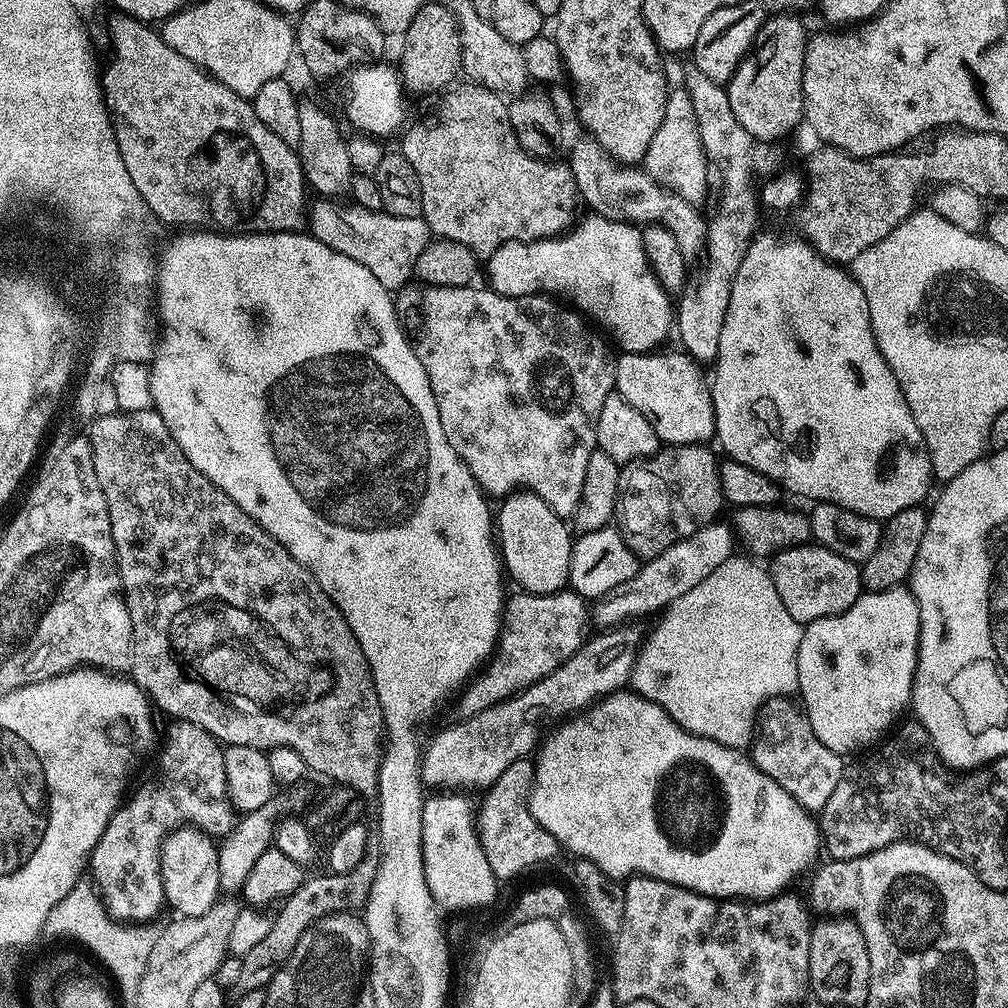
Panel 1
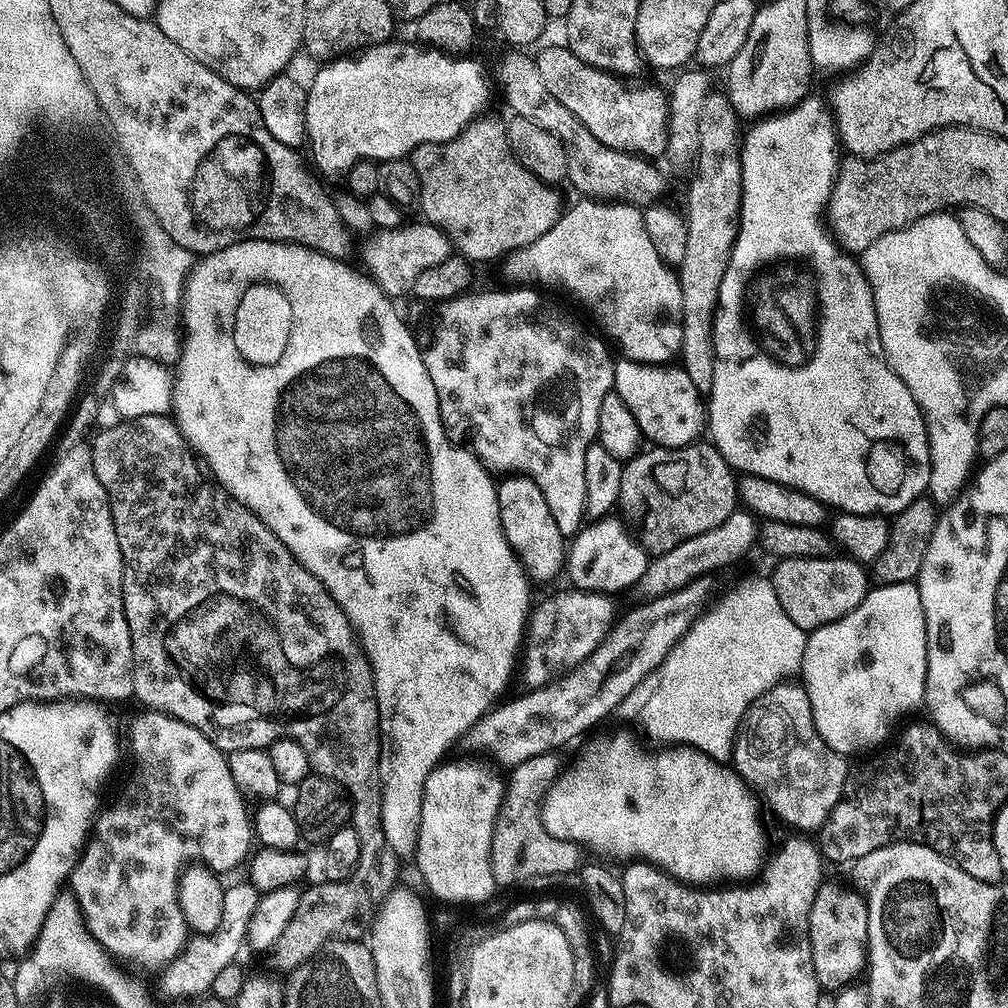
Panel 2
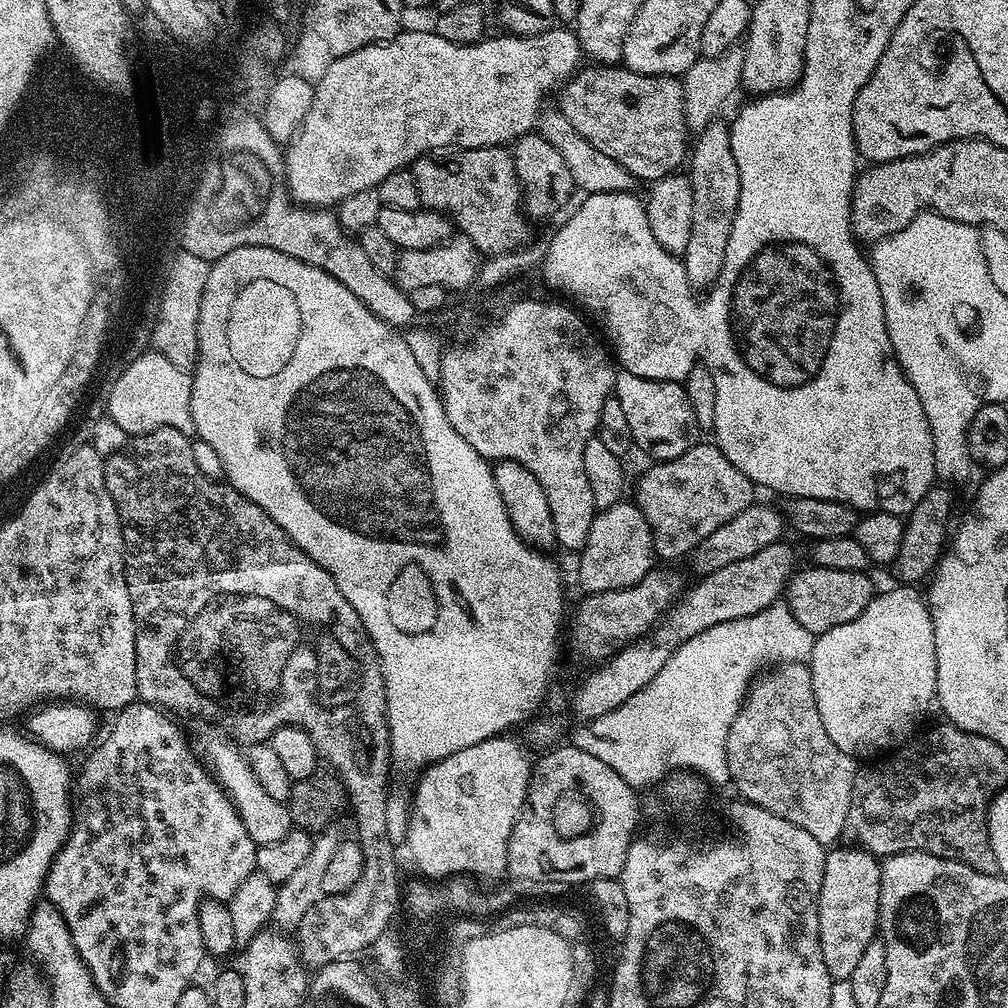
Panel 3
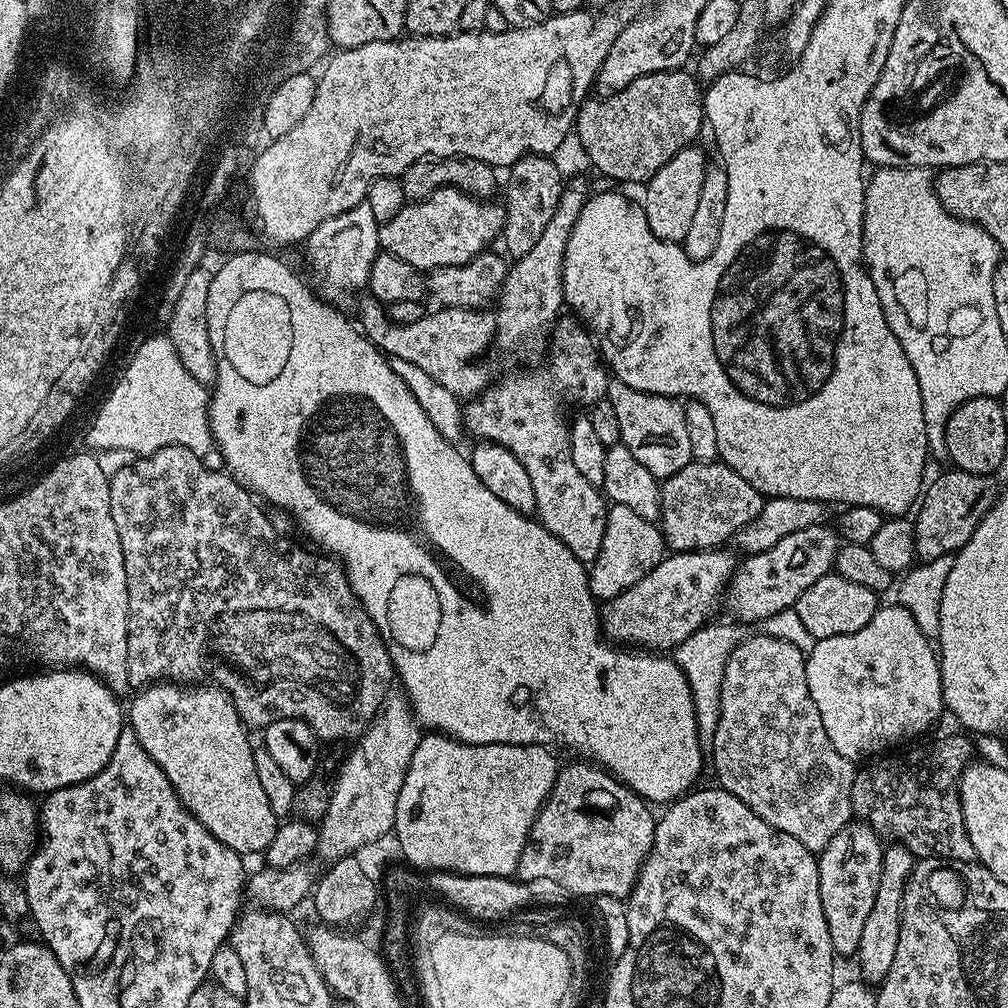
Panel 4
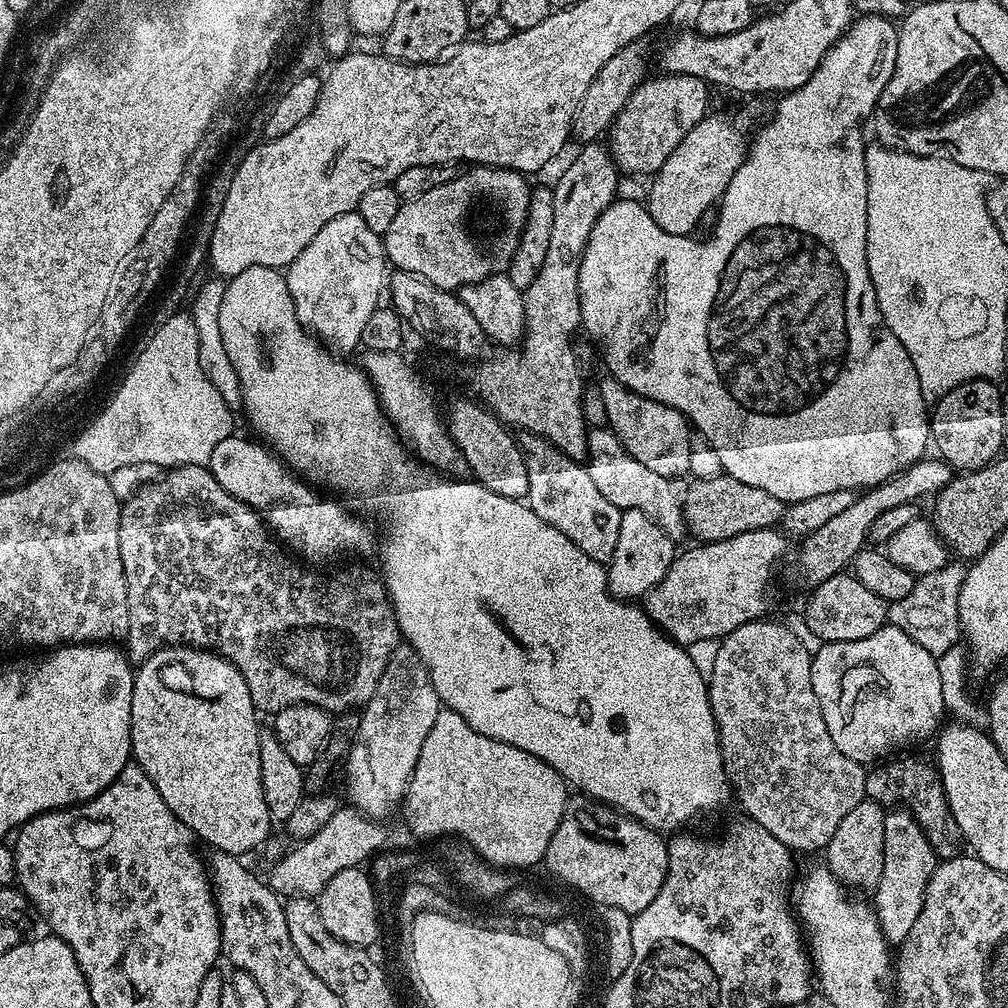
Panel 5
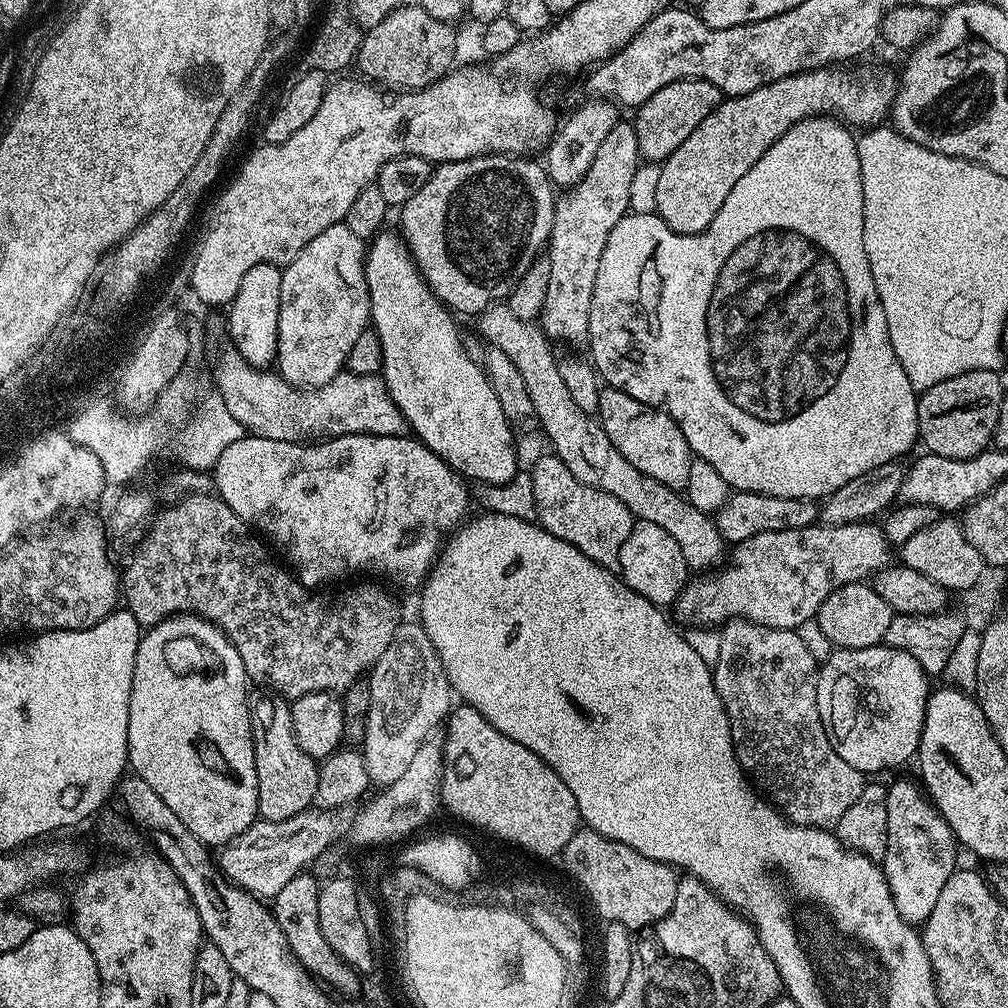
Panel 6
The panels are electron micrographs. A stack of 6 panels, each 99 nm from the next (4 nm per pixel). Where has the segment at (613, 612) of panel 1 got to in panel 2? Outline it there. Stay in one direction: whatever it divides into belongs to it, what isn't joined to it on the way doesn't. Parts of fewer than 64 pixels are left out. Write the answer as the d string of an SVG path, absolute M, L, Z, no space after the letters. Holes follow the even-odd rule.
M737 510L714 530L706 530L706 534L698 534L694 538L686 538L674 550L666 550L666 554L649 559L646 574L642 574L638 585L641 597L653 600L659 596L670 594L674 590L682 590L690 582L703 576L716 574L719 568L728 568L736 564L758 540L758 520L747 510Z

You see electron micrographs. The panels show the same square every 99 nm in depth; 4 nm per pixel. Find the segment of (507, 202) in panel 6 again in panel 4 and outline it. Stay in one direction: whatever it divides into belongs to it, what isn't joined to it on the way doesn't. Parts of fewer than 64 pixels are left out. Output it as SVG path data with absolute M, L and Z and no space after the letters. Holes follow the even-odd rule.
M460 188L434 190L429 196L413 199L394 218L383 221L381 249L421 270L468 264L479 252L491 249L495 245L492 243L501 239L506 213L499 203L492 202Z

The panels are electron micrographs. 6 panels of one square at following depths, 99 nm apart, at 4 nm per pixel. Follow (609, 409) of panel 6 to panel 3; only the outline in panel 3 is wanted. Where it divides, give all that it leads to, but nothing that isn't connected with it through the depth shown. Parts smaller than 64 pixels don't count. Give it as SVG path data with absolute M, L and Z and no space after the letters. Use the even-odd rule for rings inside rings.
M620 370L616 374L614 398L622 402L626 423L630 426L632 443L637 449L649 452L653 461L673 460L697 443L698 425L687 387L671 378L655 380L638 378L638 374Z

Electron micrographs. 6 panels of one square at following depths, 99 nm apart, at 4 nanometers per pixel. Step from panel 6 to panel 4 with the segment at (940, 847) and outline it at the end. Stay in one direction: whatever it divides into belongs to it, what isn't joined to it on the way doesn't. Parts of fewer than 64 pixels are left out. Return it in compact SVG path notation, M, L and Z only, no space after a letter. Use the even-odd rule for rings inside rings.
M889 843L884 849L882 858L882 878L878 884L878 895L874 898L874 907L866 918L866 926L862 926L862 942L858 953L860 972L863 979L870 984L883 983L890 974L890 966L894 966L894 954L898 954L898 934L902 926L900 907L904 901L904 892L908 881L912 879L912 869L918 863L912 851L902 844Z

